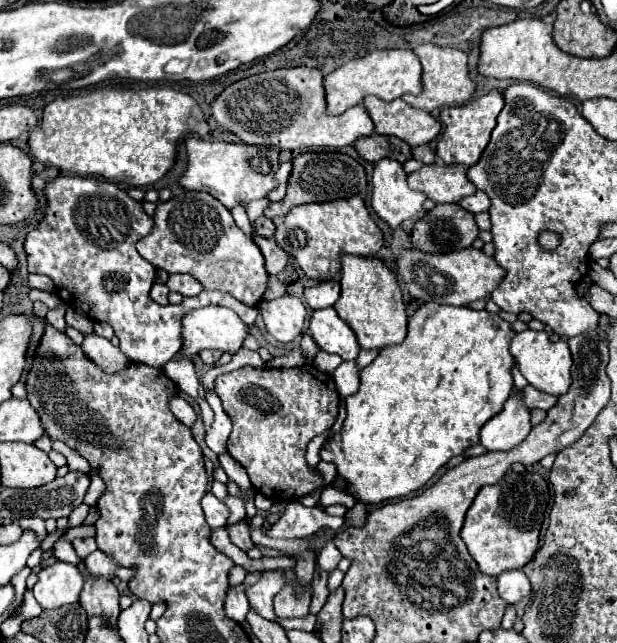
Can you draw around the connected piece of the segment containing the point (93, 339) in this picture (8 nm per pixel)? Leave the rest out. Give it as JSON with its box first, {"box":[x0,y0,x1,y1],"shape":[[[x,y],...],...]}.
{"box":[82,332,130,374],"shape":[[[90,332],[84,336],[82,350],[92,362],[102,366],[104,372],[110,372],[110,374],[118,372],[126,364],[130,364],[130,358],[126,358],[116,346],[112,346],[112,342],[108,338],[98,336],[96,332]]]}

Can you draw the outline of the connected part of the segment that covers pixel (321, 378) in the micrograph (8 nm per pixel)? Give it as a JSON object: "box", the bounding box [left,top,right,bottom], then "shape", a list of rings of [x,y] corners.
{"box":[216,366,340,502],"shape":[[[314,366],[296,368],[240,368],[216,378],[216,392],[222,400],[224,412],[232,420],[232,434],[228,438],[228,452],[246,468],[254,488],[274,502],[298,500],[324,486],[318,468],[306,462],[306,446],[312,438],[324,434],[338,416],[340,394],[332,376],[318,372]]]}

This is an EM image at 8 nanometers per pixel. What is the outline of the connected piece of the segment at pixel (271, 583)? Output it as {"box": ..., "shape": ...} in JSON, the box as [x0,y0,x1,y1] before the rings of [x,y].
{"box":[246,570,284,622],"shape":[[[268,570],[254,586],[246,588],[248,594],[248,602],[250,606],[254,606],[258,610],[258,614],[262,614],[268,620],[276,622],[276,616],[270,608],[266,608],[266,604],[272,604],[274,594],[284,586],[284,580],[280,574],[276,574],[274,570]]]}

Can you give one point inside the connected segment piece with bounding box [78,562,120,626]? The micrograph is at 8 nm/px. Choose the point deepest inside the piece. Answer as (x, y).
(100, 598)

